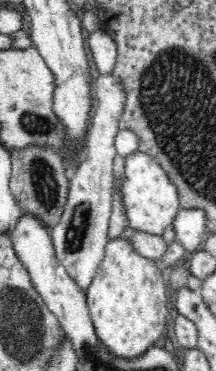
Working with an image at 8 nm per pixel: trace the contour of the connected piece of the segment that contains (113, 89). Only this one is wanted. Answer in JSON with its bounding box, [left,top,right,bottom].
[49,69,128,289]

